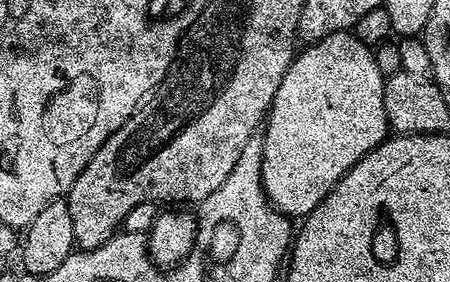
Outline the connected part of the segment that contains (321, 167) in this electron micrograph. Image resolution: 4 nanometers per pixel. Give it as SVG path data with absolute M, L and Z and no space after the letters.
M351 31L335 32L309 43L305 52L297 51L292 65L274 94L272 108L262 128L262 182L268 201L289 218L309 216L330 194L333 186L345 176L363 156L370 154L390 135L384 105L385 77L374 62L374 51Z

